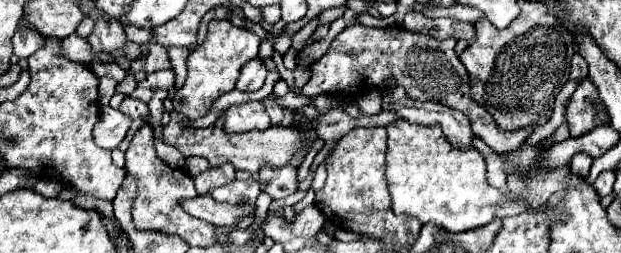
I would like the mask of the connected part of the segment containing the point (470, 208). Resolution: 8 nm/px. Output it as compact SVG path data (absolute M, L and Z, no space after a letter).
M395 120L387 126L387 188L393 200L393 212L415 216L421 224L433 222L445 230L465 232L489 224L493 218L513 216L527 210L527 203L507 198L489 186L485 158L477 148L459 150L447 142L439 126L421 126Z

